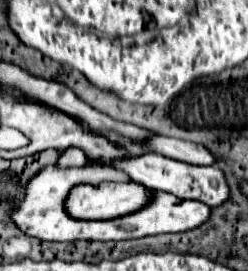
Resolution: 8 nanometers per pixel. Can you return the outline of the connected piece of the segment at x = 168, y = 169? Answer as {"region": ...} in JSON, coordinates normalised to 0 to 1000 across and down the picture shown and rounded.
{"region":[[[577,568],[552,583],[512,583],[488,598],[464,598],[464,613],[480,627],[496,627],[504,642],[520,642],[544,672],[569,672],[577,686],[706,716],[714,731],[802,738],[851,768],[891,760],[923,731],[923,686],[915,686],[907,642],[867,613],[778,613],[754,598],[690,590],[690,583],[649,576],[649,568]]]}

